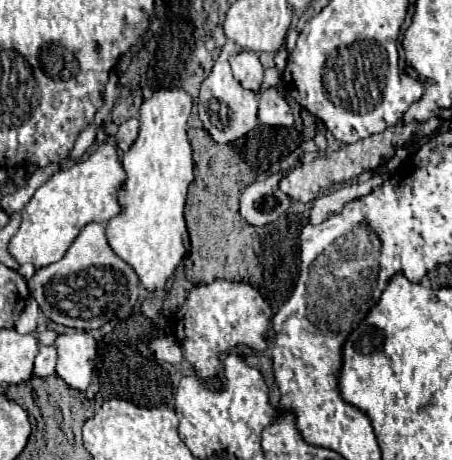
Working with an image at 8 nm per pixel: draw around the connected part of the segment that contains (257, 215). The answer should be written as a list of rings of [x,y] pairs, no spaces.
[[[272,174],[266,180],[256,180],[240,196],[240,214],[248,224],[264,226],[278,220],[290,206],[290,198],[280,192],[280,174]]]

